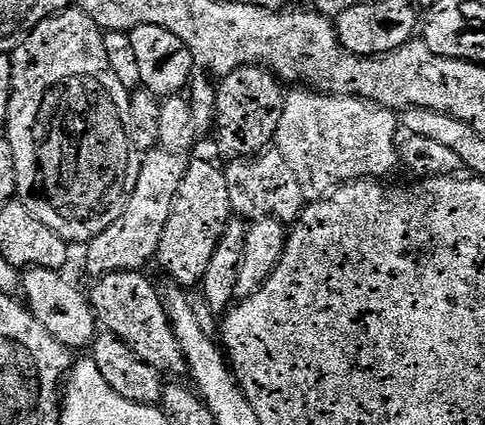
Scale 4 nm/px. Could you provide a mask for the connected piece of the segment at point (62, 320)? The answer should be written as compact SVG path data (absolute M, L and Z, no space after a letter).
M28 269L21 274L22 293L34 319L50 332L61 345L77 351L91 344L96 336L96 314L85 292L81 293L70 281L62 278L61 272L52 269Z

